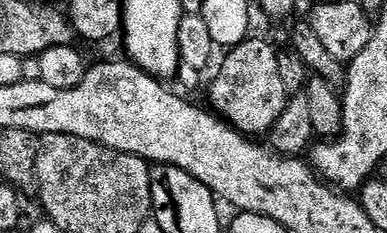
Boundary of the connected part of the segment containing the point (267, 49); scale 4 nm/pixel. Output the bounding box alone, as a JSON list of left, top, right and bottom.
[208,36,289,136]

